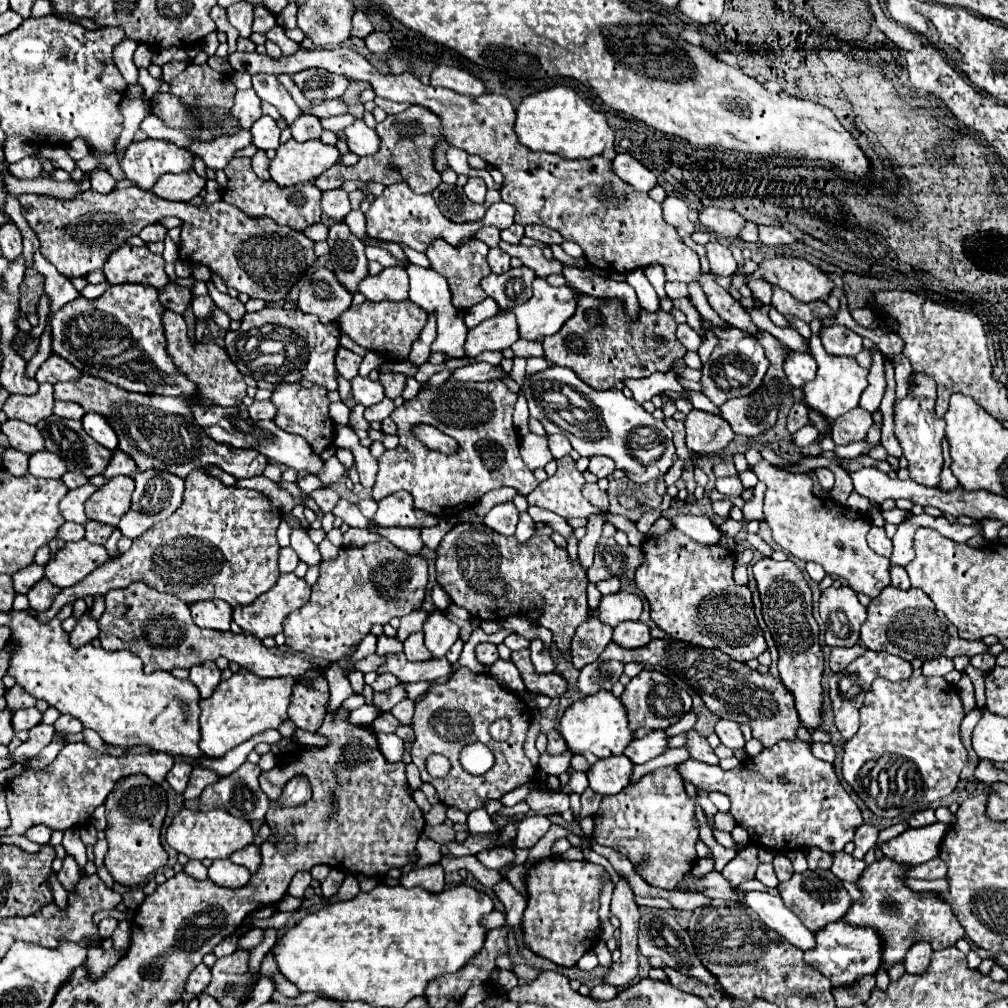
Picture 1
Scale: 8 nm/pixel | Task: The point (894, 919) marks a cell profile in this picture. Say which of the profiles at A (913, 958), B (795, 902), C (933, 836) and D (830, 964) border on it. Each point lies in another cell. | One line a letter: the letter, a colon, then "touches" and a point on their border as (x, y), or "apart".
A: touches (915, 943)
B: touches (848, 910)
C: touches (896, 862)
D: touches (878, 934)

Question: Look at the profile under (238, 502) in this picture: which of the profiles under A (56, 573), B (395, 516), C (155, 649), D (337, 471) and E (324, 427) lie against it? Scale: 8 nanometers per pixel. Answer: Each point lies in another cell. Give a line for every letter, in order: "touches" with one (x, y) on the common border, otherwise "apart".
A: touches (86, 575)
B: apart
C: touches (149, 587)
D: apart
E: apart

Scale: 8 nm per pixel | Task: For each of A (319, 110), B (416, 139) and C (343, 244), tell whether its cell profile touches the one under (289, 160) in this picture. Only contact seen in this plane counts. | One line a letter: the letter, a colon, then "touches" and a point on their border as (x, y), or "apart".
A: apart
B: touches (325, 170)
C: apart

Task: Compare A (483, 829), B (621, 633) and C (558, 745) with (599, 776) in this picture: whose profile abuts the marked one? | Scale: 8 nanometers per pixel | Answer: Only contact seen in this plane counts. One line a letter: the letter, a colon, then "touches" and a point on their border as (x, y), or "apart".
A: apart
B: apart
C: apart

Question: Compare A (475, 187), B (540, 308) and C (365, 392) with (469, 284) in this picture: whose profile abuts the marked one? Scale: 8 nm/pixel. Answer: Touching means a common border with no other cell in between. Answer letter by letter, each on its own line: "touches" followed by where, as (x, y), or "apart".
A: apart
B: apart
C: apart

